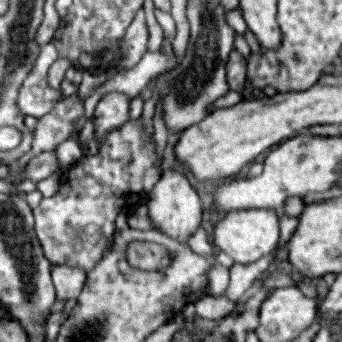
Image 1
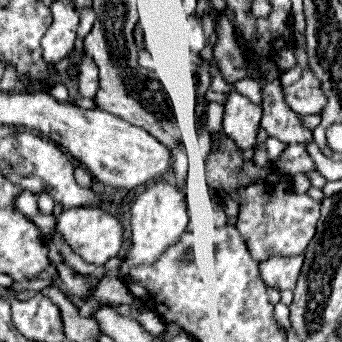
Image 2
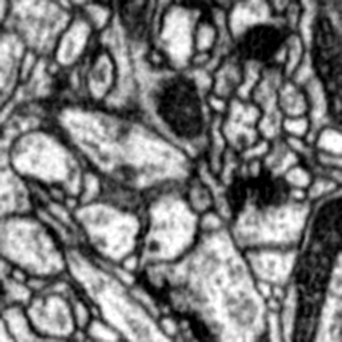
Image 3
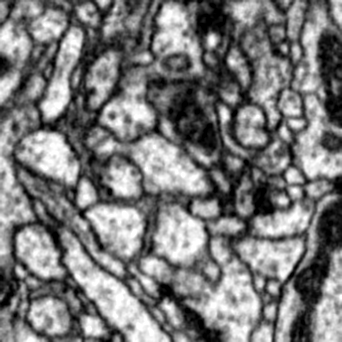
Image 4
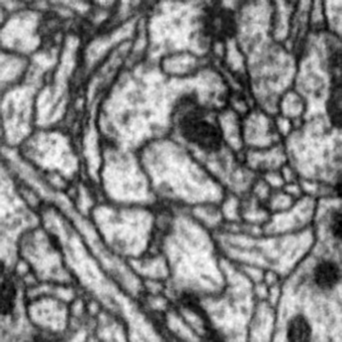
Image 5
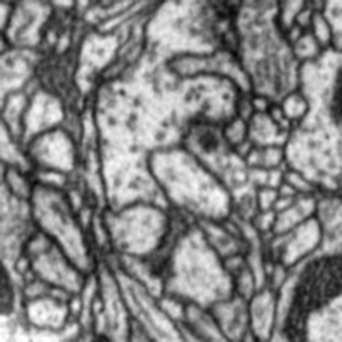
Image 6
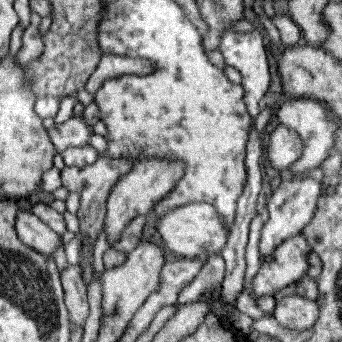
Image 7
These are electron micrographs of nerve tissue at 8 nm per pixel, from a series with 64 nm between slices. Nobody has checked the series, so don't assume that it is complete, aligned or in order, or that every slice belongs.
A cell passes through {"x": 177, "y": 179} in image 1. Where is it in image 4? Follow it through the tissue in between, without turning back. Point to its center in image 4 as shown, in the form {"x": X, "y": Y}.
{"x": 180, "y": 238}

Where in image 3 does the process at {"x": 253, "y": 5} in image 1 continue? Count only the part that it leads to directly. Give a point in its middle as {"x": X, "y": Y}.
{"x": 72, "y": 45}

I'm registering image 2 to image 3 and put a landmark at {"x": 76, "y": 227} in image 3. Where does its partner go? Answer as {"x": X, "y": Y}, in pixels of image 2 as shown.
{"x": 66, "y": 229}

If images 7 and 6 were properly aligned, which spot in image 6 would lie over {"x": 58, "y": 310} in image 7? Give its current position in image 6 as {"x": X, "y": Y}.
{"x": 283, "y": 310}

